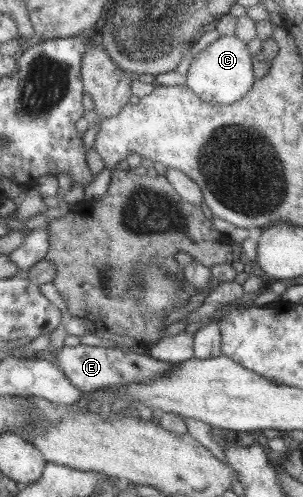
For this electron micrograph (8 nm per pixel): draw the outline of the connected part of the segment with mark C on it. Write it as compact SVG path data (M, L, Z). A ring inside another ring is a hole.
M219 36L205 50L196 54L189 63L185 76L185 84L195 96L209 105L233 104L251 90L255 80L246 43L235 36Z

